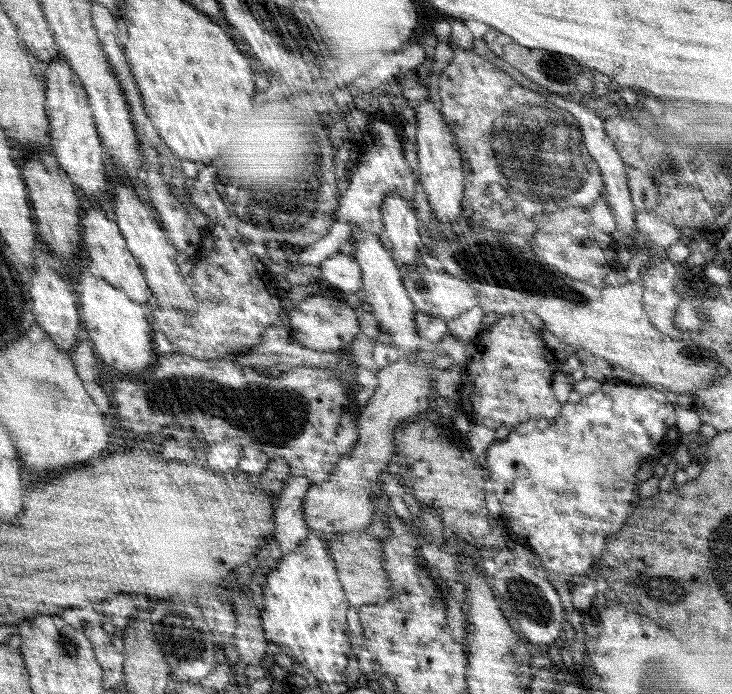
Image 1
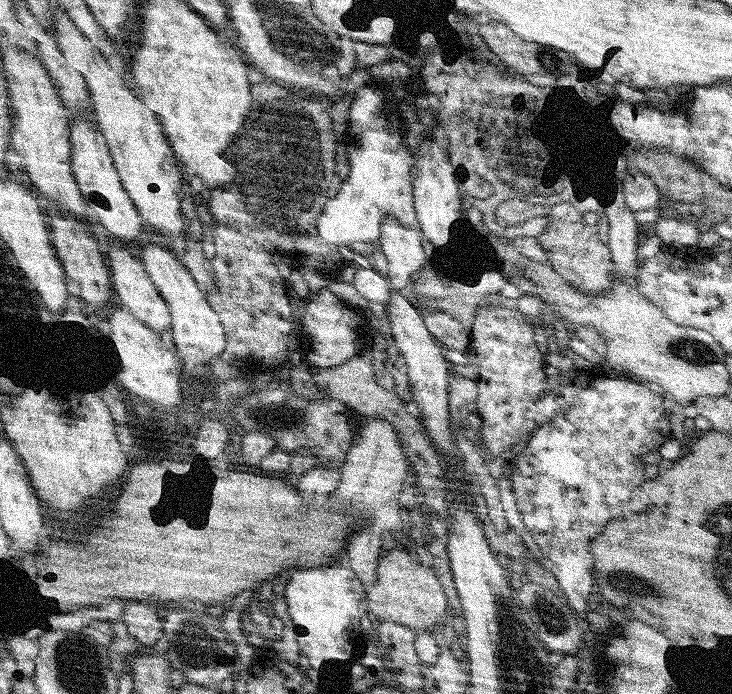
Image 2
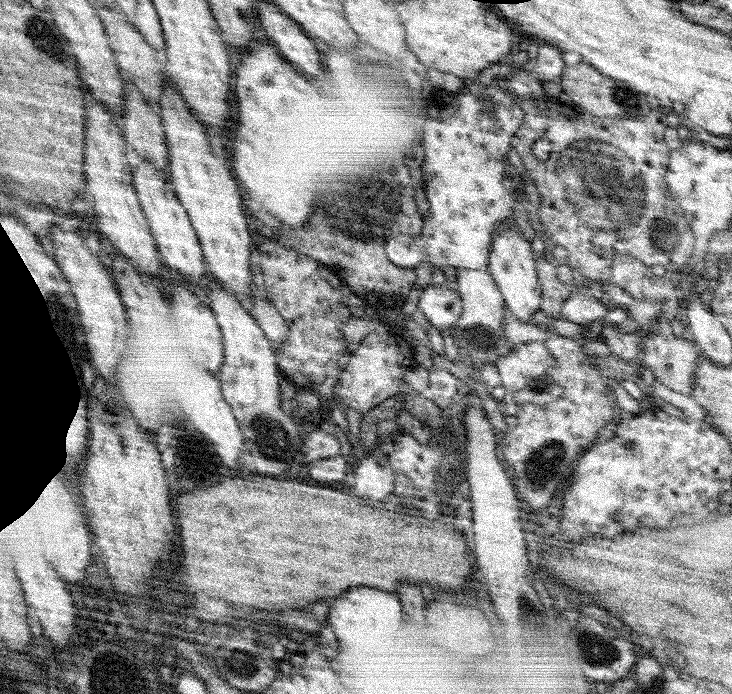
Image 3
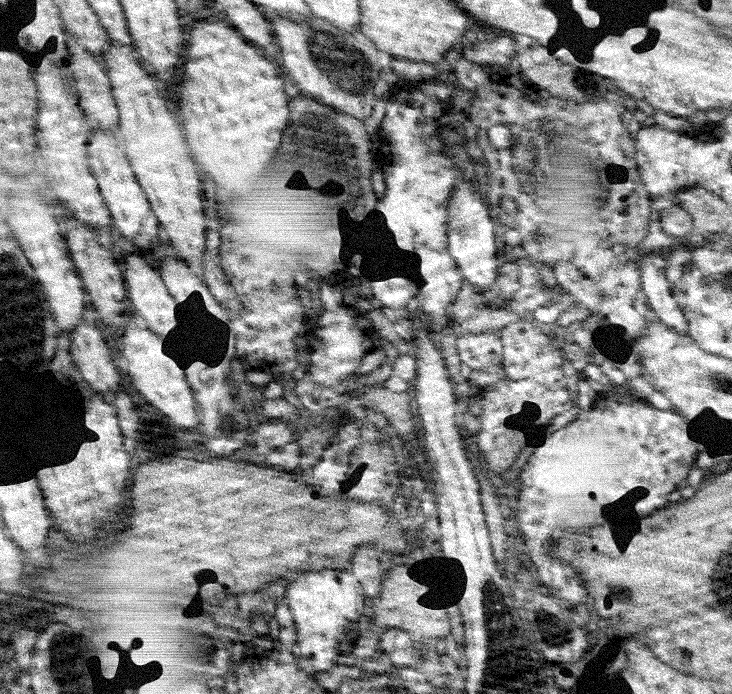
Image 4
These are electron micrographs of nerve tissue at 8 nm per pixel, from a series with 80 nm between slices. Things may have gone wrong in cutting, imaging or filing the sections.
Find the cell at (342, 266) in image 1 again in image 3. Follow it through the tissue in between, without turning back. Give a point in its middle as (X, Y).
(441, 306)

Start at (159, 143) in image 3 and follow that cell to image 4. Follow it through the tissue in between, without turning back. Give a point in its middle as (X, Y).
(99, 106)

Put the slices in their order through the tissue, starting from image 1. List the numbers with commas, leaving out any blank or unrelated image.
1, 2, 4, 3

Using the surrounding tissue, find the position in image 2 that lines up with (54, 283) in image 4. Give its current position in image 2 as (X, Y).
(46, 292)

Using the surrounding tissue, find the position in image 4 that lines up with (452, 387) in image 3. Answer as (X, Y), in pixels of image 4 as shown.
(414, 369)

